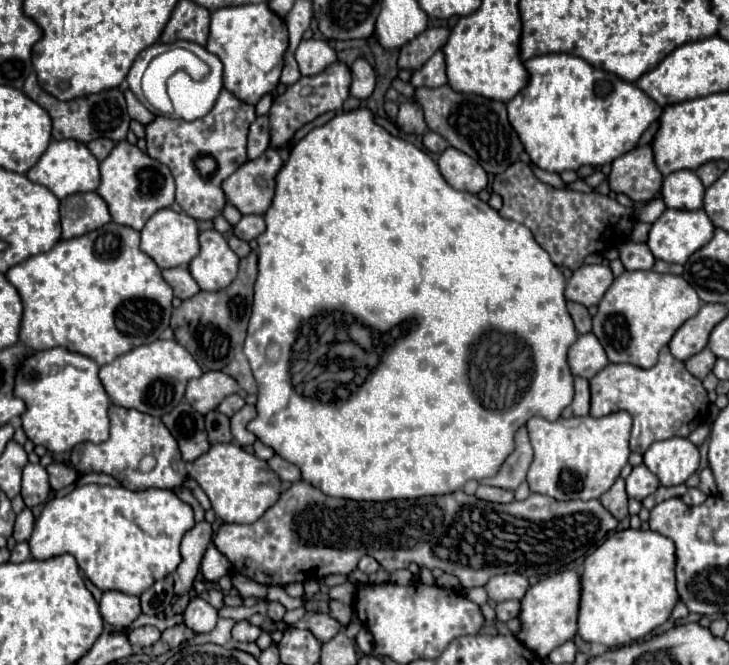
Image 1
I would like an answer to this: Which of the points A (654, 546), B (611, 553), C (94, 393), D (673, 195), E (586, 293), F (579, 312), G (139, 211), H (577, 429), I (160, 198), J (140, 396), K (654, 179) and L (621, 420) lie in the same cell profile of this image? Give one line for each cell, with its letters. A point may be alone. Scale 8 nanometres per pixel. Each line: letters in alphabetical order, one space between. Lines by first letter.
A B
C
D
E
F
G I
H L
J
K

